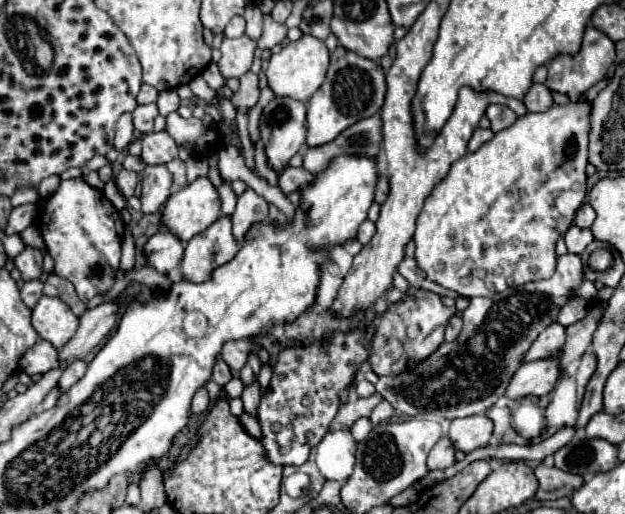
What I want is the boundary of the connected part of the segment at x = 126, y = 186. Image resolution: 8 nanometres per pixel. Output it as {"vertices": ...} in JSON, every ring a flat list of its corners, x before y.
{"vertices":[[122,169,122,171,118,173,118,177,116,177,116,187,122,191,124,197,134,195,136,185,138,185,138,173,128,171,128,169]]}

